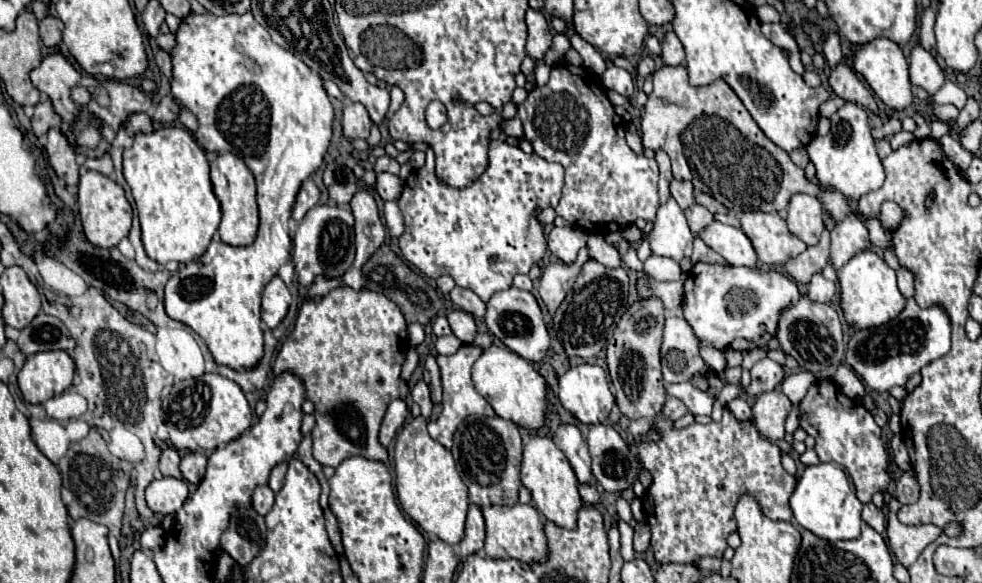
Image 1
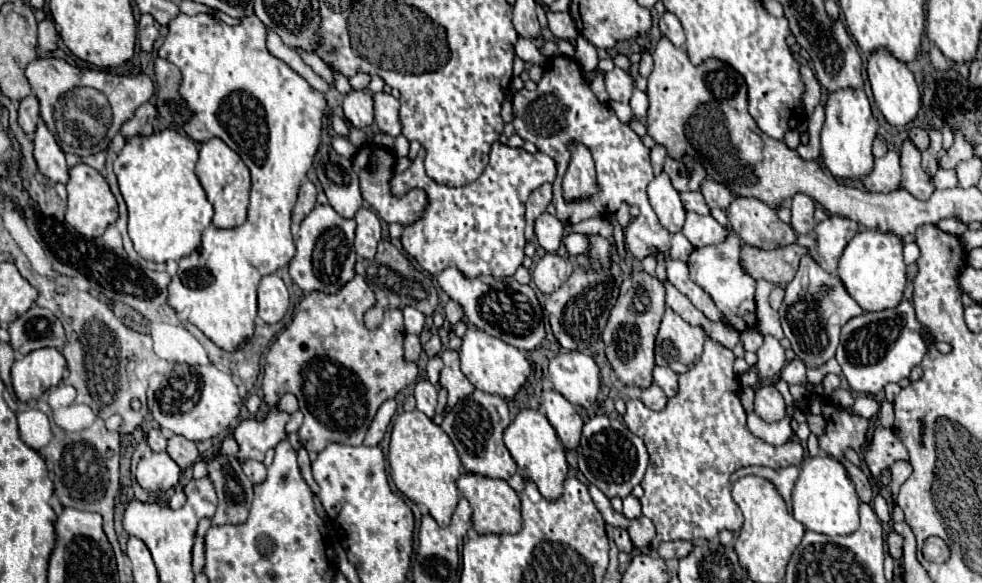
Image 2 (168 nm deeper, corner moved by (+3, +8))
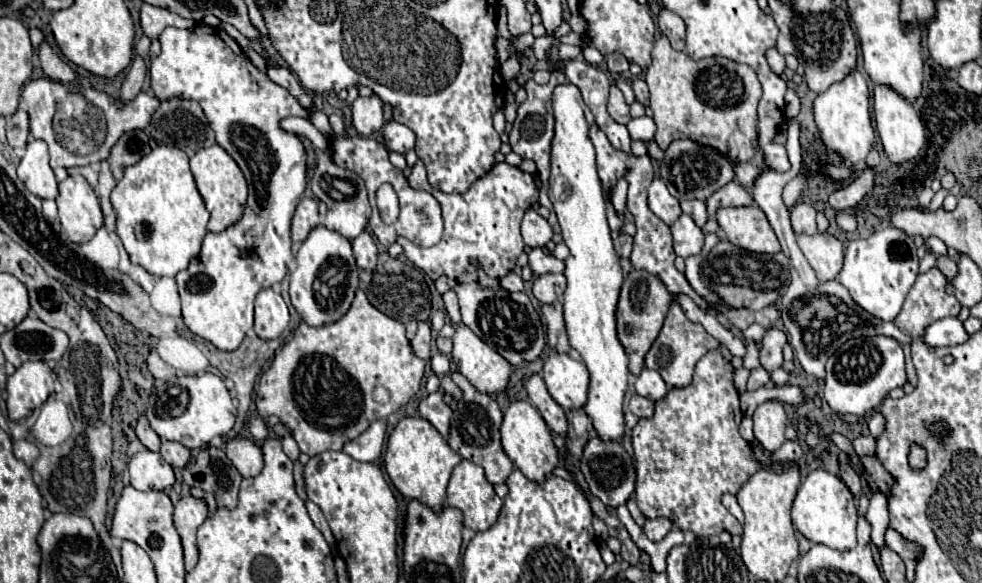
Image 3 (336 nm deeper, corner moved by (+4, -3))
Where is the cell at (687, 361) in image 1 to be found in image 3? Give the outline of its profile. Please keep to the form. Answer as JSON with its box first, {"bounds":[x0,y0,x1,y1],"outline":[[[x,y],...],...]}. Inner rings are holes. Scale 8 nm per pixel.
{"bounds":[645,305,719,387],"outline":[[[671,305],[667,317],[665,317],[665,325],[659,333],[659,337],[655,339],[653,347],[649,349],[647,357],[645,357],[645,367],[647,369],[653,369],[657,371],[665,383],[669,387],[685,387],[691,383],[691,377],[693,377],[693,371],[695,371],[695,363],[711,349],[717,349],[719,347],[719,341],[713,339],[705,329],[703,325],[699,323],[693,323],[685,317],[683,309],[679,305]]]}

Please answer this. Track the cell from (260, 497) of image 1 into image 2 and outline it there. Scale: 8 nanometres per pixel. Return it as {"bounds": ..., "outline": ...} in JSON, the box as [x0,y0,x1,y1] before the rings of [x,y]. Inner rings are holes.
{"bounds":[242,460,266,484],"outline":[[[244,460],[242,468],[244,468],[244,474],[252,480],[252,484],[258,484],[258,482],[266,480],[266,466],[262,462],[258,462],[258,460]]]}

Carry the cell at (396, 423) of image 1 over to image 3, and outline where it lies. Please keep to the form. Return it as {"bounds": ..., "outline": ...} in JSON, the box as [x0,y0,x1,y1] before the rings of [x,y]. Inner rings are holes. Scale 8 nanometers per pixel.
{"bounds":[343,421,387,463],"outline":[[[375,421],[369,425],[369,429],[365,433],[361,433],[357,439],[349,441],[343,451],[347,455],[351,455],[357,461],[371,461],[375,463],[381,457],[381,449],[383,449],[383,441],[385,441],[385,431],[387,425],[385,421]]]}

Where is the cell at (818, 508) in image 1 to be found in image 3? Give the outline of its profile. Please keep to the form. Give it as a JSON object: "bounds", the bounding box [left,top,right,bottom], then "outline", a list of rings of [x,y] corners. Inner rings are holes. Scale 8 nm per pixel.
{"bounds":[791,469,857,549],"outline":[[[815,469],[807,475],[803,485],[797,491],[797,497],[793,501],[791,509],[793,525],[811,541],[821,543],[831,549],[853,549],[857,545],[855,527],[857,527],[857,507],[851,491],[847,485],[837,477],[823,469]]]}

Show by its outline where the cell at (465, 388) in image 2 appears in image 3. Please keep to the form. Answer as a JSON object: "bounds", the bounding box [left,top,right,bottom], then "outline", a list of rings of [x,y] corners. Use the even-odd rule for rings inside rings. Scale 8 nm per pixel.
{"bounds":[441,373,463,401],"outline":[[[447,373],[447,375],[443,375],[441,377],[441,389],[445,391],[445,393],[449,393],[455,401],[459,401],[459,399],[463,399],[463,391],[453,383],[453,379],[451,379],[451,375]]]}

